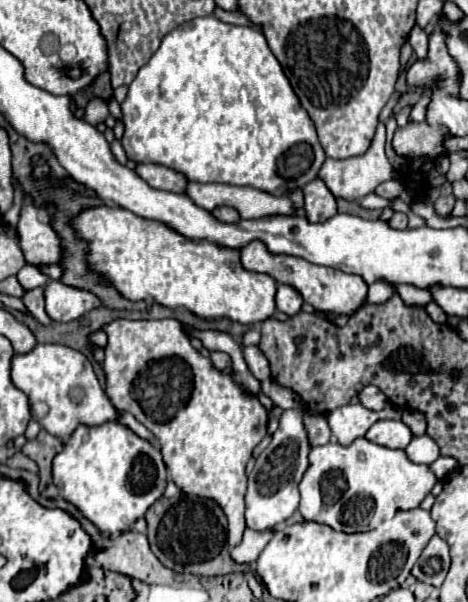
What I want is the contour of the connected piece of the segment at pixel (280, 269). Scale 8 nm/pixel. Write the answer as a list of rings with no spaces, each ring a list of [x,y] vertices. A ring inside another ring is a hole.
[[[255,241],[255,245],[247,245],[247,249],[241,249],[239,259],[247,271],[265,273],[265,275],[273,277],[277,283],[291,285],[293,289],[297,289],[303,295],[305,303],[313,305],[317,311],[323,311],[323,313],[353,315],[367,301],[369,285],[363,281],[363,277],[349,275],[339,269],[331,269],[331,267],[323,267],[323,265],[313,265],[299,257],[271,257],[271,253],[267,253],[267,249],[263,249],[263,245],[259,245],[259,241]]]

